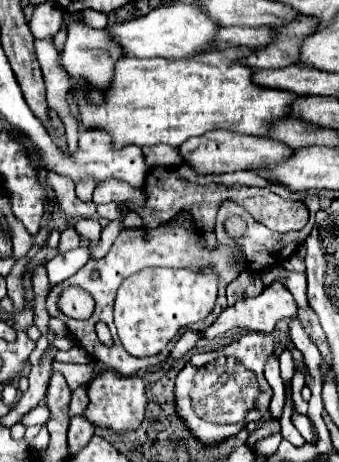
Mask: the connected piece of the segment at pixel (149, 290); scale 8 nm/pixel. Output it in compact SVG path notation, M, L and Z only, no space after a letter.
M144 268L142 272L126 278L116 292L114 324L118 328L120 342L132 356L158 354L180 332L180 328L190 326L190 324L206 318L206 314L210 314L210 310L214 308L216 292L218 292L218 282L210 272L192 272L188 268Z

